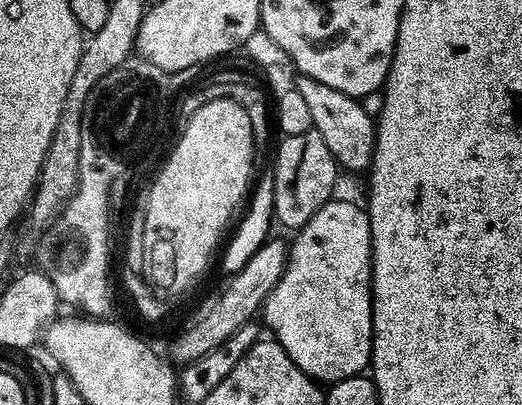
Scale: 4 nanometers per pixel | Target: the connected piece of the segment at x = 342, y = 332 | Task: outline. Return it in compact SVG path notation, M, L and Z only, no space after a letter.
M333 198L330 202L328 202L325 206L321 206L321 210L317 210L317 214L313 214L313 218L309 218L309 222L305 222L305 226L301 229L298 229L294 233L295 241L290 241L289 244L289 255L287 257L287 268L283 271L283 276L277 282L277 286L273 286L273 290L267 296L267 300L263 303L261 309L261 317L263 316L262 323L265 325L267 323L267 328L270 335L277 341L279 345L283 347L285 350L285 354L289 354L289 358L293 358L293 362L296 364L302 372L304 372L307 376L311 377L312 380L316 382L324 382L323 380L327 380L326 382L334 382L336 380L344 380L345 378L349 378L350 376L360 375L370 365L371 363L371 332L373 330L373 322L371 321L371 223L369 222L369 218L367 217L366 207L354 204L351 200L339 200L340 198Z

